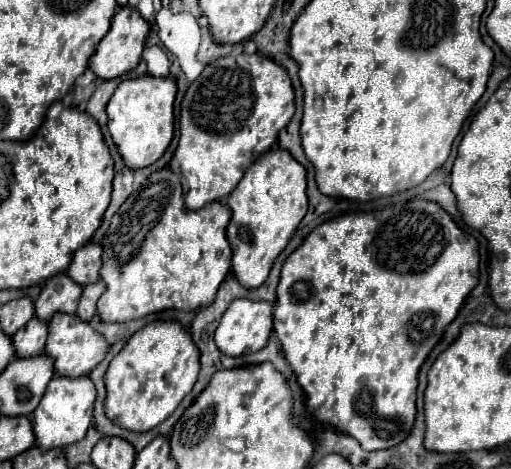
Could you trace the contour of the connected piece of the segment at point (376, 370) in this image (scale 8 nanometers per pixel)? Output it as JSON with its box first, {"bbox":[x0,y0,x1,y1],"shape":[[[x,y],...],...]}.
{"bbox":[273,199,479,451],"shape":[[[413,199],[403,205],[391,205],[381,211],[371,213],[345,213],[339,215],[319,227],[315,227],[303,245],[295,249],[289,259],[283,263],[283,271],[277,285],[277,303],[273,311],[273,331],[277,339],[281,341],[281,349],[285,359],[289,361],[289,367],[297,375],[297,383],[301,385],[305,393],[305,405],[307,411],[319,419],[325,425],[331,425],[333,429],[353,435],[365,451],[377,451],[377,449],[389,449],[401,443],[415,421],[415,391],[417,391],[417,373],[423,361],[427,359],[429,351],[439,343],[445,327],[457,317],[463,301],[473,291],[473,287],[479,281],[479,253],[477,253],[477,241],[463,233],[451,215],[443,211],[437,203]]]}

